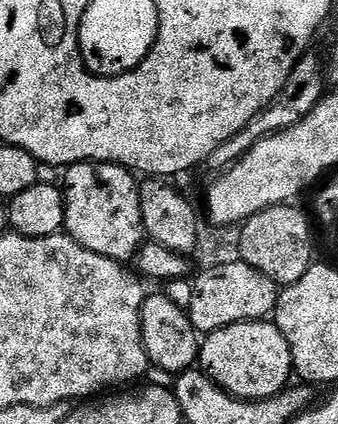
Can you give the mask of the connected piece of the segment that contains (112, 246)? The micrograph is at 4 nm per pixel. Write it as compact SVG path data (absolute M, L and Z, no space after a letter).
M76 162L63 174L64 230L68 237L83 250L127 263L146 241L140 187L133 171L113 162Z

